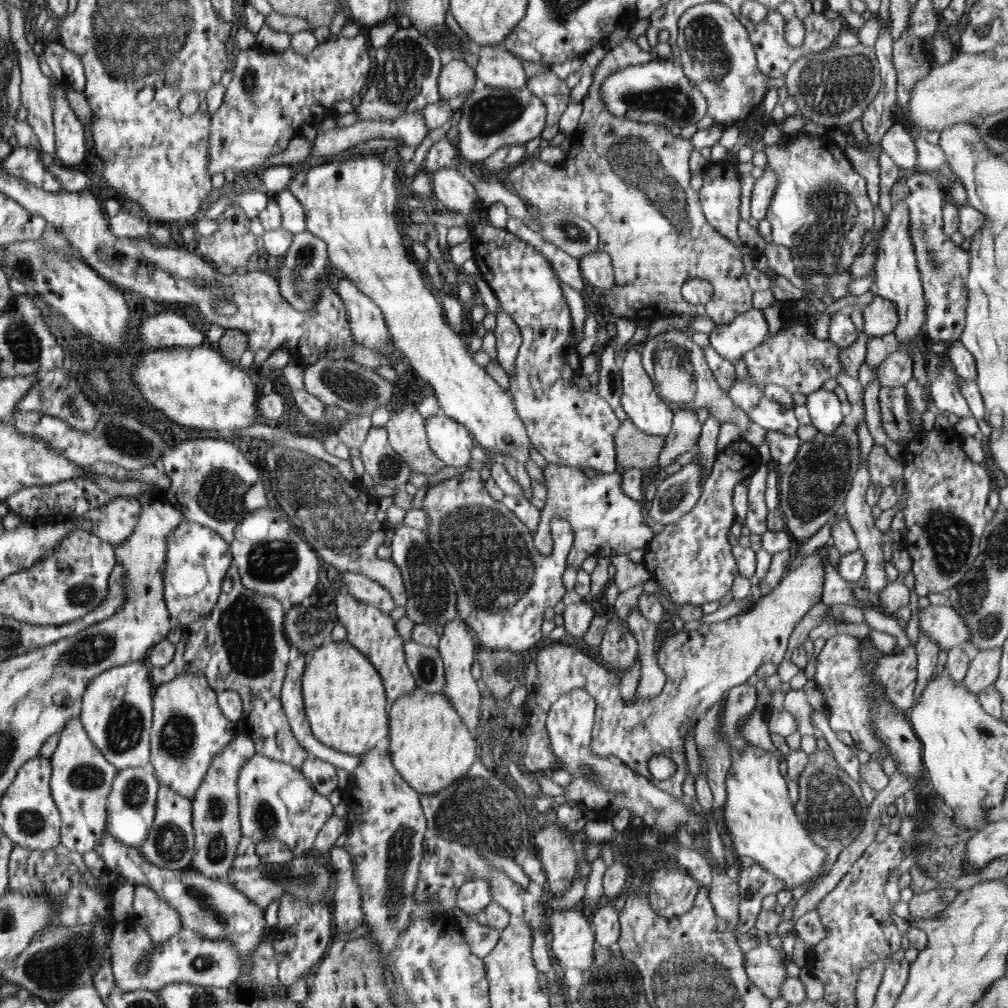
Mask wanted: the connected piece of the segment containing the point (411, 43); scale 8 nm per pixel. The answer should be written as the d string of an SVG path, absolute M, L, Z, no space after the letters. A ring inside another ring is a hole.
M414 26L399 28L395 36L373 51L376 54L376 76L372 79L368 90L362 94L362 100L354 113L358 113L360 121L389 120L396 116L421 110L427 104L441 99L438 79L441 68L445 63L444 56L435 44Z

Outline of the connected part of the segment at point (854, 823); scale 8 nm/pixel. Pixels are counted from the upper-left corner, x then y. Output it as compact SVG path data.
M820 737L817 739L817 745L816 752L809 755L808 765L797 780L799 799L795 804L795 811L815 844L827 850L823 870L819 874L819 878L822 878L832 868L833 862L836 862L842 849L861 833L867 819L869 805L862 797L858 781L854 781L837 764L826 739Z

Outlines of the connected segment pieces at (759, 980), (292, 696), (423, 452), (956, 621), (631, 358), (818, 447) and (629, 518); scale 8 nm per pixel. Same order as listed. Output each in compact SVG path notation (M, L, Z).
M761 942L758 947L745 953L745 969L750 980L771 1000L781 994L783 982L788 977L786 975L786 963L785 957L779 950L769 944L761 944Z
M300 653L287 666L287 677L283 685L283 710L286 712L288 722L291 723L291 730L295 737L299 739L300 746L310 752L310 756L323 759L334 765L337 770L341 768L352 775L356 767L360 765L360 756L334 751L334 748L319 742L311 731L302 696L304 658L306 656L302 656L302 653Z
M406 406L400 412L394 412L385 429L391 445L403 455L412 472L428 476L444 468L443 459L430 447L424 418L416 412L416 408Z
M933 606L918 608L918 626L920 632L937 642L940 650L950 650L962 646L970 639L970 629L951 606Z
M639 347L628 348L622 360L622 394L621 405L628 416L627 419L638 429L654 436L665 437L672 430L674 414L671 405L664 401L651 381L650 375L644 370Z
M846 373L836 379L847 394L850 414L842 420L832 436L819 435L810 441L801 441L796 458L790 464L781 465L778 507L785 520L785 530L798 543L814 536L835 515L845 512L847 490L851 487L853 474L859 469L857 430L858 424L864 419L863 387L857 378Z
M548 463L546 471L543 472L543 476L547 482L547 499L545 500L545 506L541 512L540 522L537 524L536 532L534 532L532 541L535 547L542 555L549 556L553 550L553 534L551 532L551 521L555 517L564 519L575 531L573 545L571 546L571 552L568 553L568 566L574 566L578 571L581 569L581 564L585 558L589 555L596 557L611 557L616 558L622 555L628 555L632 550L638 550L638 548L646 548L649 540L655 535L652 529L644 521L642 515L642 508L638 504L637 500L632 500L621 487L622 475L617 471L600 474L595 476L586 476L580 469L560 466L554 463Z

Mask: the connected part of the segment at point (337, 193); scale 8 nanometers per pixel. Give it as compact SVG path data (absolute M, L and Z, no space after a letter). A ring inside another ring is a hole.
M371 153L346 162L316 166L308 172L298 172L292 178L288 189L304 208L307 230L327 244L330 263L381 308L391 342L403 352L408 367L412 367L422 380L432 386L441 413L467 426L468 430L475 434L480 447L490 452L507 454L525 465L530 460L531 437L527 434L526 424L518 418L514 410L515 404L512 404L510 396L484 372L484 368L470 358L466 344L460 340L458 332L454 332L446 324L442 308L436 296L430 292L431 286L422 280L418 266L406 254L406 248L402 244L404 240L394 222L395 178L395 166L382 160L378 154Z

